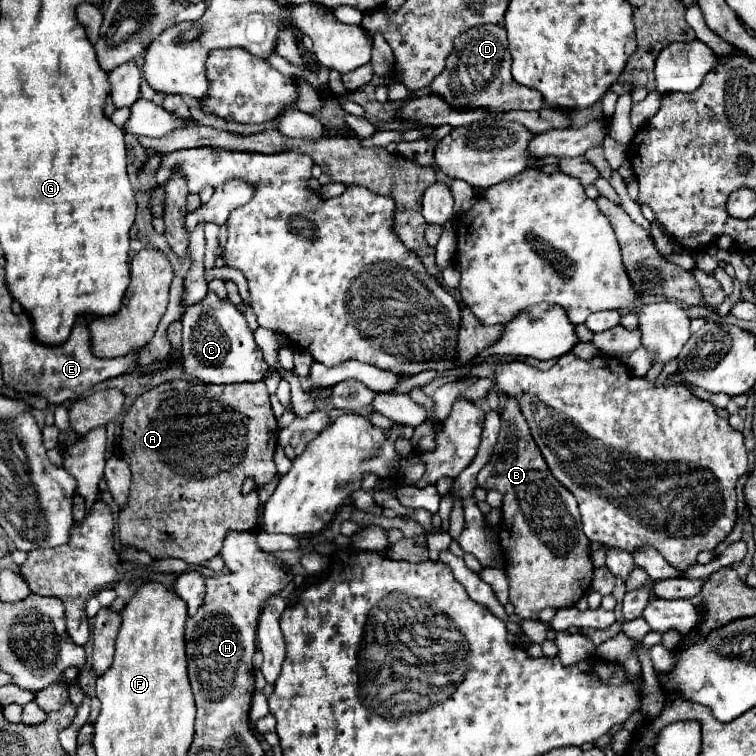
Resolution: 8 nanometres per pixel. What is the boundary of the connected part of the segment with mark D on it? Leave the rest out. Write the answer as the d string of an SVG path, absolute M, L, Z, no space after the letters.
M500 24L472 26L454 38L454 50L446 58L446 68L430 82L428 88L432 94L444 98L456 110L488 110L488 112L540 110L544 106L542 94L536 90L528 90L526 86L520 86L510 74L510 64L512 56L504 26Z

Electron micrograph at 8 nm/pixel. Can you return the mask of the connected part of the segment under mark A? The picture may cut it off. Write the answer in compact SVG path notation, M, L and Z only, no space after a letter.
M172 380L146 390L136 398L126 412L126 422L122 422L120 458L126 458L130 466L132 488L128 510L122 510L118 520L120 544L148 552L158 560L182 558L190 564L200 564L220 554L226 532L248 532L258 526L258 494L242 496L240 486L246 478L254 478L256 486L264 486L276 476L272 460L276 442L278 424L264 382L216 386Z

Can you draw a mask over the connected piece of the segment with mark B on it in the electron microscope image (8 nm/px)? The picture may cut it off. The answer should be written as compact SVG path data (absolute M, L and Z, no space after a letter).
M514 396L506 398L506 406L500 418L502 418L502 428L498 434L498 444L494 448L490 462L478 474L478 486L494 488L504 494L502 526L500 526L504 570L510 584L510 602L514 606L514 612L520 620L526 620L548 606L554 610L574 606L590 590L594 566L588 548L590 540L584 538L582 532L576 498L568 490L564 490L564 486L560 486L560 482L556 482L556 478L548 470L546 460L542 458Z

